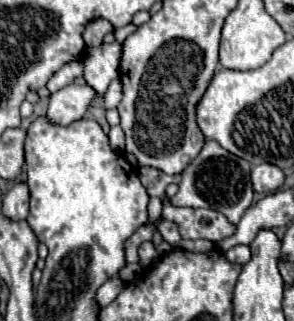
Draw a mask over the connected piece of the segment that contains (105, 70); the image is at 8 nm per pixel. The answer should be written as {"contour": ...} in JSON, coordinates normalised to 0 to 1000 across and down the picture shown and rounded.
{"contour":[[[408,131],[340,137],[327,150],[293,156],[293,174],[279,187],[286,193],[286,243],[293,243],[293,262],[306,262],[333,287],[333,305],[354,299],[367,262],[388,243],[401,243],[408,181],[415,181]]]}

